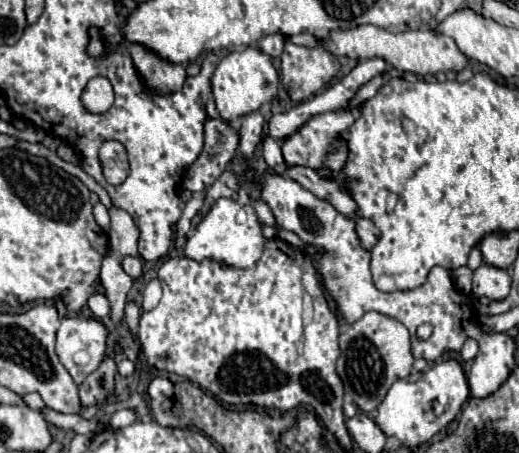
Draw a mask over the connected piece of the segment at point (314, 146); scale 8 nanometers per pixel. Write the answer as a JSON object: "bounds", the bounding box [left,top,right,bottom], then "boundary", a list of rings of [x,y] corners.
{"bounds":[281,105,361,173],"boundary":[[[355,105],[351,109],[341,109],[341,111],[333,111],[333,113],[321,113],[315,115],[311,121],[307,121],[307,125],[303,125],[303,129],[299,129],[299,133],[295,133],[295,137],[287,137],[287,141],[283,141],[281,149],[283,149],[283,157],[287,167],[309,167],[309,169],[329,169],[333,173],[339,173],[345,163],[347,163],[347,155],[349,155],[349,147],[347,143],[341,139],[341,135],[359,119],[361,115],[361,105]]]}

